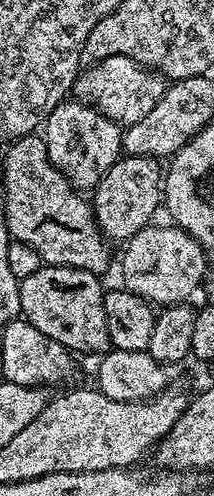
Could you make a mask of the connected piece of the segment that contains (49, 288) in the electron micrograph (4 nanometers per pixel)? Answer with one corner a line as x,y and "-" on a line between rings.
43,263
38,270
19,280
21,316
36,331
44,331
71,354
101,355
111,348
108,319
104,319
104,288
99,274
67,265

